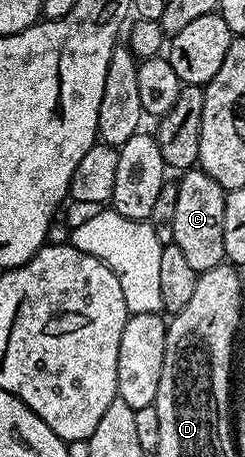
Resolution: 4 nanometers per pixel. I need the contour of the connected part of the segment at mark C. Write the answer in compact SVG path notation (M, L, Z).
M199 168L185 170L178 178L178 205L174 208L174 236L172 242L182 248L190 268L196 270L197 275L205 274L210 268L221 265L225 261L224 241L222 240L222 219L226 217L226 191L215 182L212 177Z

